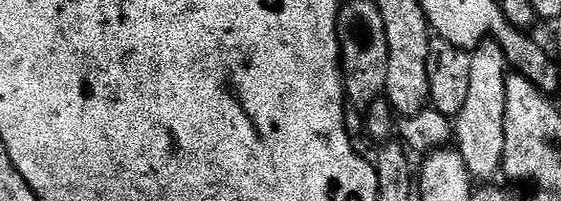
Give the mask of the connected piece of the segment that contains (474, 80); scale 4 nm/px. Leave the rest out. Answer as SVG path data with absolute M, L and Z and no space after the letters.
M488 37L470 52L469 93L453 123L453 139L459 156L465 161L469 173L479 181L500 174L505 149L505 85L509 73L507 56L498 41Z

